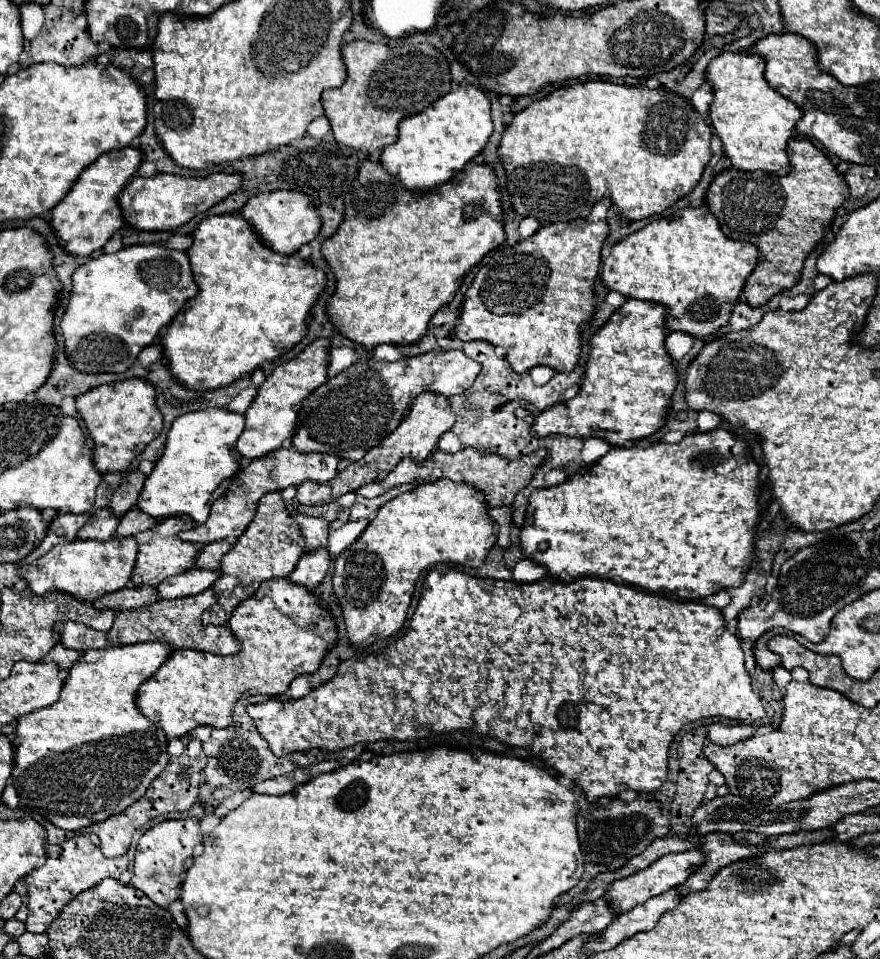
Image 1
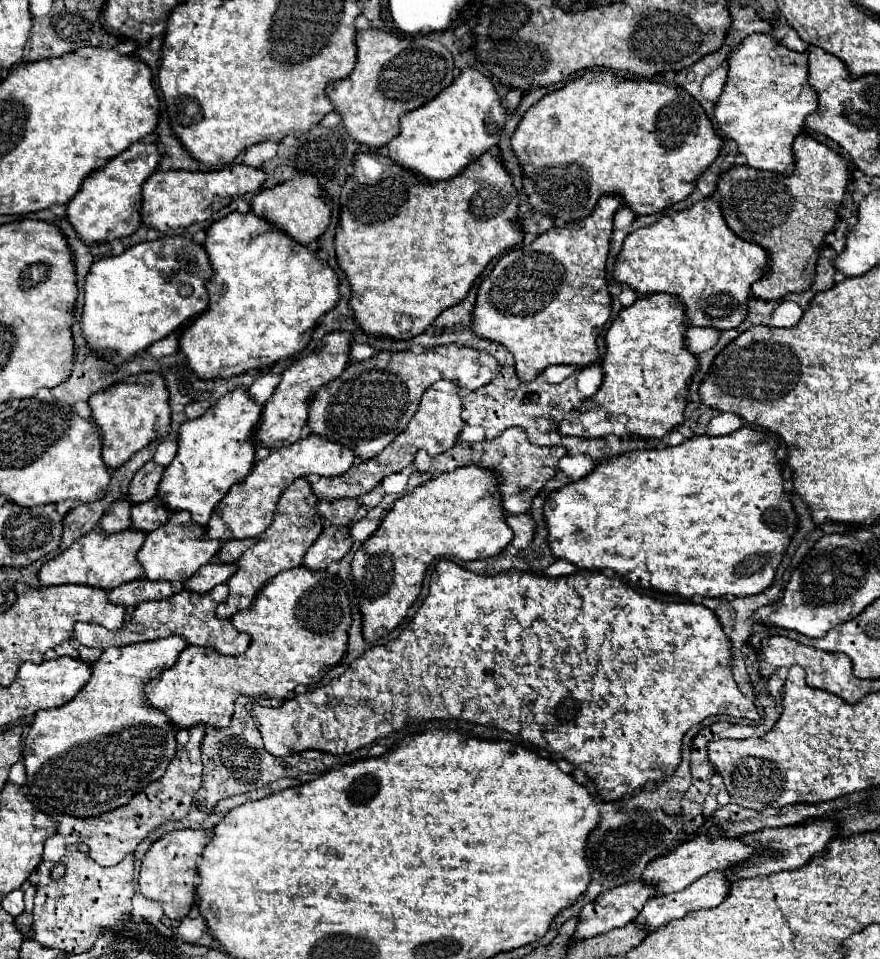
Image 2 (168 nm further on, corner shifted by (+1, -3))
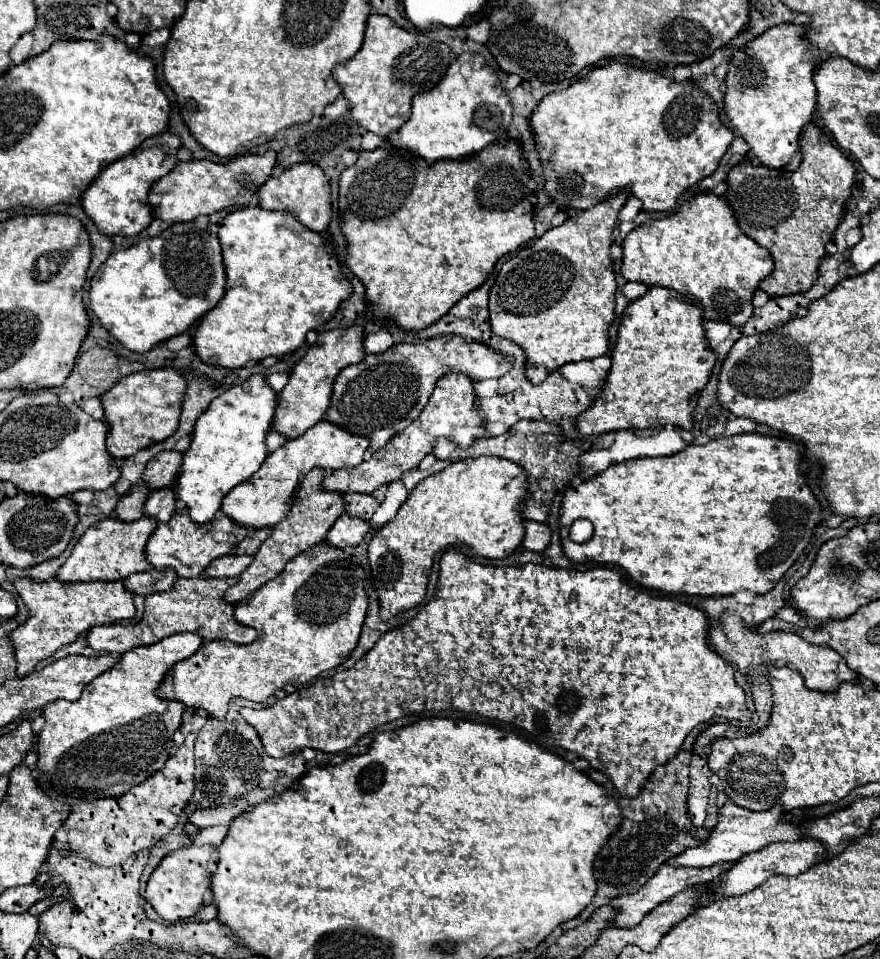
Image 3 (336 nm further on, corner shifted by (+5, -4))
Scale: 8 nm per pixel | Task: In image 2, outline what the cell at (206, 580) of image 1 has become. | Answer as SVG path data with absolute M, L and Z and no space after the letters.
M210 562L210 564L202 566L202 570L198 570L198 574L194 574L194 578L190 578L190 582L186 582L184 590L206 594L214 586L224 584L234 572L236 572L234 564L216 564L216 562Z

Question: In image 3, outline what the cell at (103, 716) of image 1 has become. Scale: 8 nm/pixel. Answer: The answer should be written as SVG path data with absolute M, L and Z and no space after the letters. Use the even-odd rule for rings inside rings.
M178 633L178 635L170 635L170 637L166 637L166 639L162 639L162 641L158 641L158 643L154 643L152 647L138 647L138 649L126 651L116 667L112 667L110 671L98 675L90 685L86 685L86 689L82 691L82 695L80 695L78 701L52 701L52 703L48 703L48 705L44 707L46 725L44 725L42 733L38 735L38 743L36 743L36 749L38 749L38 769L42 771L42 775L44 775L44 777L50 781L50 785L52 785L52 787L46 787L46 793L52 795L52 797L60 797L60 795L62 795L62 797L66 797L66 799L120 797L120 795L124 795L128 789L132 789L134 785L140 785L140 783L146 781L150 775L154 775L156 771L160 771L160 769L164 767L166 759L170 757L170 751L172 751L172 745L174 745L174 743L172 743L172 735L174 735L174 731L180 727L180 723L182 723L182 713L184 713L186 707L182 707L182 703L178 703L178 701L160 699L160 697L156 695L156 689L160 687L160 683L162 683L162 679L166 677L166 673L174 667L174 663L178 663L178 661L188 659L190 655L194 655L194 653L200 649L200 645L202 645L202 637L200 637L198 633ZM88 749L90 749L92 753L96 753L96 751L102 753L102 759L106 757L106 761L104 761L106 765L98 765L98 763L102 763L102 761L96 761L92 755L86 757Z

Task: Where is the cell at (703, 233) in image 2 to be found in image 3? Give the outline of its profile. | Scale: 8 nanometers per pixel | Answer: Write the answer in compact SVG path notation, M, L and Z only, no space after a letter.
M710 191L698 193L664 219L646 221L624 239L624 279L674 289L688 301L700 303L708 321L744 325L754 311L754 291L772 271L774 259L770 251L742 233L732 207Z

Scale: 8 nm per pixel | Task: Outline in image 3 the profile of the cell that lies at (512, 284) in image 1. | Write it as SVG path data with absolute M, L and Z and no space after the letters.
M620 193L610 203L598 203L592 209L578 211L560 227L552 227L542 237L536 237L518 253L514 253L500 269L490 291L490 325L492 333L518 343L526 351L526 375L532 383L542 383L548 373L570 361L596 359L608 353L608 327L614 321L616 307L616 277L610 259L612 231L618 223L618 213L628 195Z

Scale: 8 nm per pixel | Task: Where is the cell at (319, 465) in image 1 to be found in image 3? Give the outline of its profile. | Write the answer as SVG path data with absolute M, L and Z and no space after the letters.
M326 419L318 425L310 427L304 435L288 439L280 449L270 453L262 467L244 483L236 485L222 501L222 513L240 523L246 529L260 529L260 527L274 527L278 525L290 511L294 493L302 481L302 477L316 469L340 469L340 467L354 467L364 461L364 453L368 449L368 439L354 435Z

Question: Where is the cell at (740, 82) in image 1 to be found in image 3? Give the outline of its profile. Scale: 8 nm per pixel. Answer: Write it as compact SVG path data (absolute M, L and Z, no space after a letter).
M794 23L772 27L752 39L750 45L752 59L746 49L732 55L724 95L726 117L732 127L740 131L762 165L770 169L794 171L802 163L798 145L800 131L816 111L818 91L812 75L818 69L818 59L804 37L804 27Z

